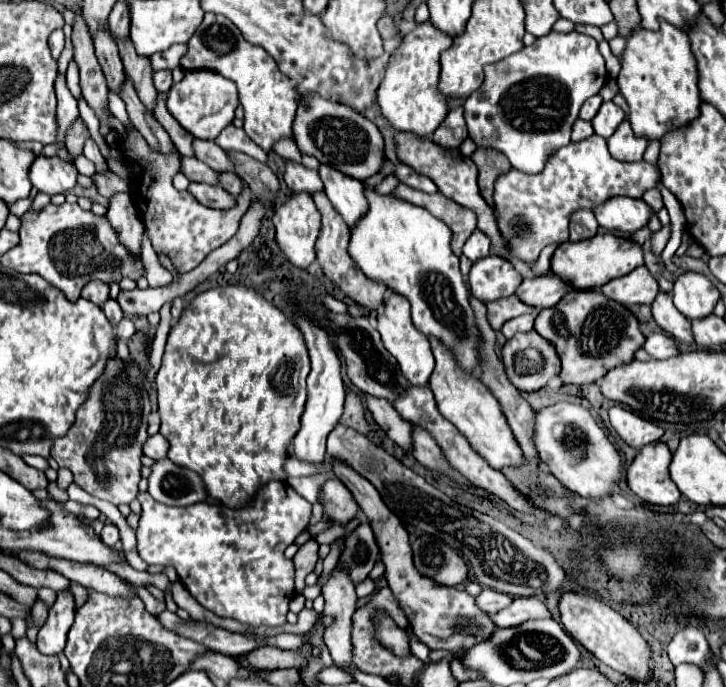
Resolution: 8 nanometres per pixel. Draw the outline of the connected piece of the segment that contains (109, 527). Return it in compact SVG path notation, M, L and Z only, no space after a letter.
M107 523L101 531L101 541L105 541L105 545L113 547L115 543L121 541L121 535L119 535L119 529L113 525L113 523Z

